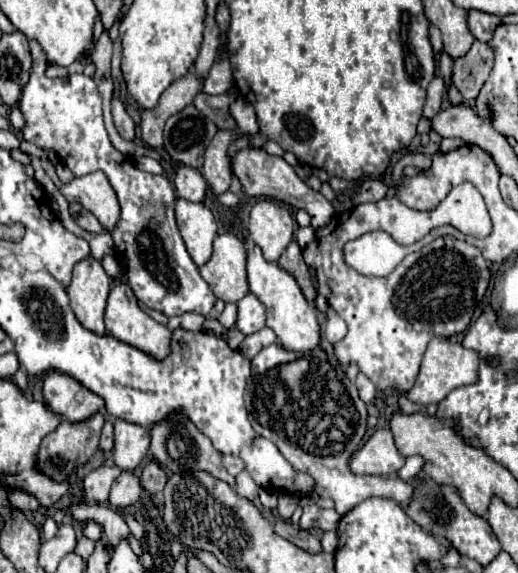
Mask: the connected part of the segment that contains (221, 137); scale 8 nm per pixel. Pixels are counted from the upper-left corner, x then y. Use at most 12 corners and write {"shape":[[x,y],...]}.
{"shape":[[218,130],[204,154],[202,174],[216,196],[230,188],[226,150],[236,134]]}

